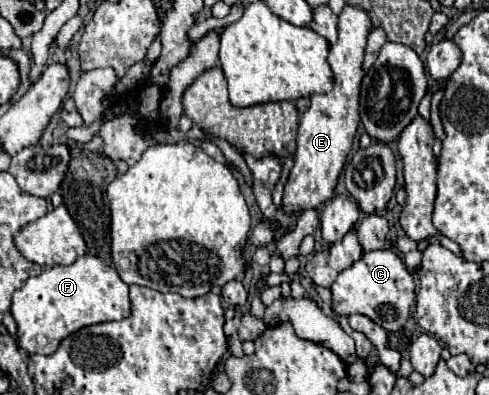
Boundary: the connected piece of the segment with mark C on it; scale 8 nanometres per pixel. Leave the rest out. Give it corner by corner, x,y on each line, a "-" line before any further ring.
391,250
365,252
361,260
343,270
337,280
331,284
333,312
337,316
349,318
349,314
363,314
375,324
383,326
389,332
397,332
409,318
411,304
415,300
415,282
407,272
401,258

